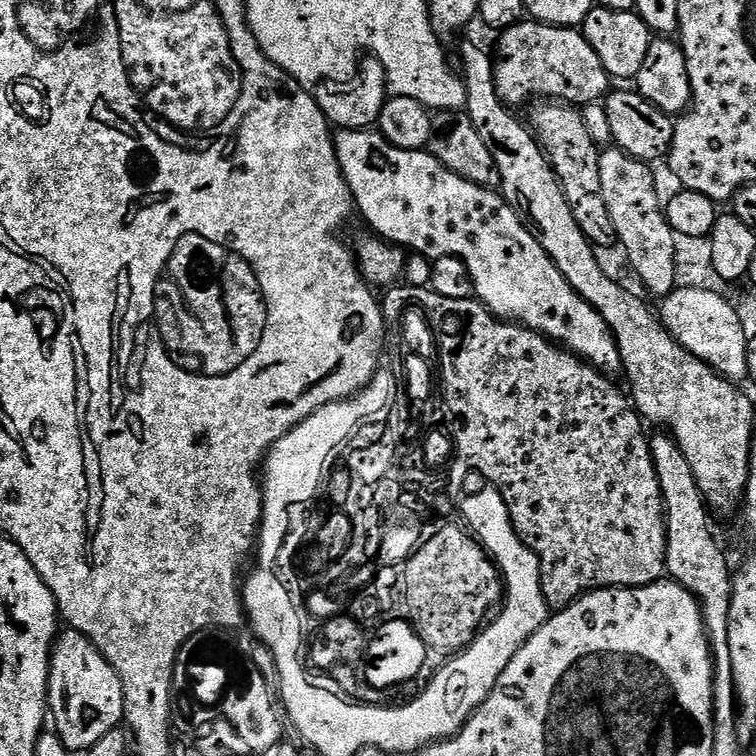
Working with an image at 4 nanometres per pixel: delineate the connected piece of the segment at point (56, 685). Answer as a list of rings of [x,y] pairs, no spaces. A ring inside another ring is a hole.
[[[64,630],[57,635],[56,643],[52,646],[52,670],[48,677],[48,706],[50,720],[54,725],[54,731],[69,753],[87,753],[110,730],[121,727],[124,720],[124,687],[110,662],[81,632]]]

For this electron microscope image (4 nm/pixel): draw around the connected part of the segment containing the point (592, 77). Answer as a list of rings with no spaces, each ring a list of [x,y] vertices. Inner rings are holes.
[[[528,18],[507,28],[499,40],[500,45],[494,51],[494,86],[498,86],[498,98],[502,98],[502,102],[513,110],[520,110],[523,104],[528,106],[545,98],[573,106],[595,105],[603,101],[610,91],[610,77],[602,66],[602,58],[594,54],[594,46],[590,46],[583,31],[555,28],[552,24],[541,24]]]

